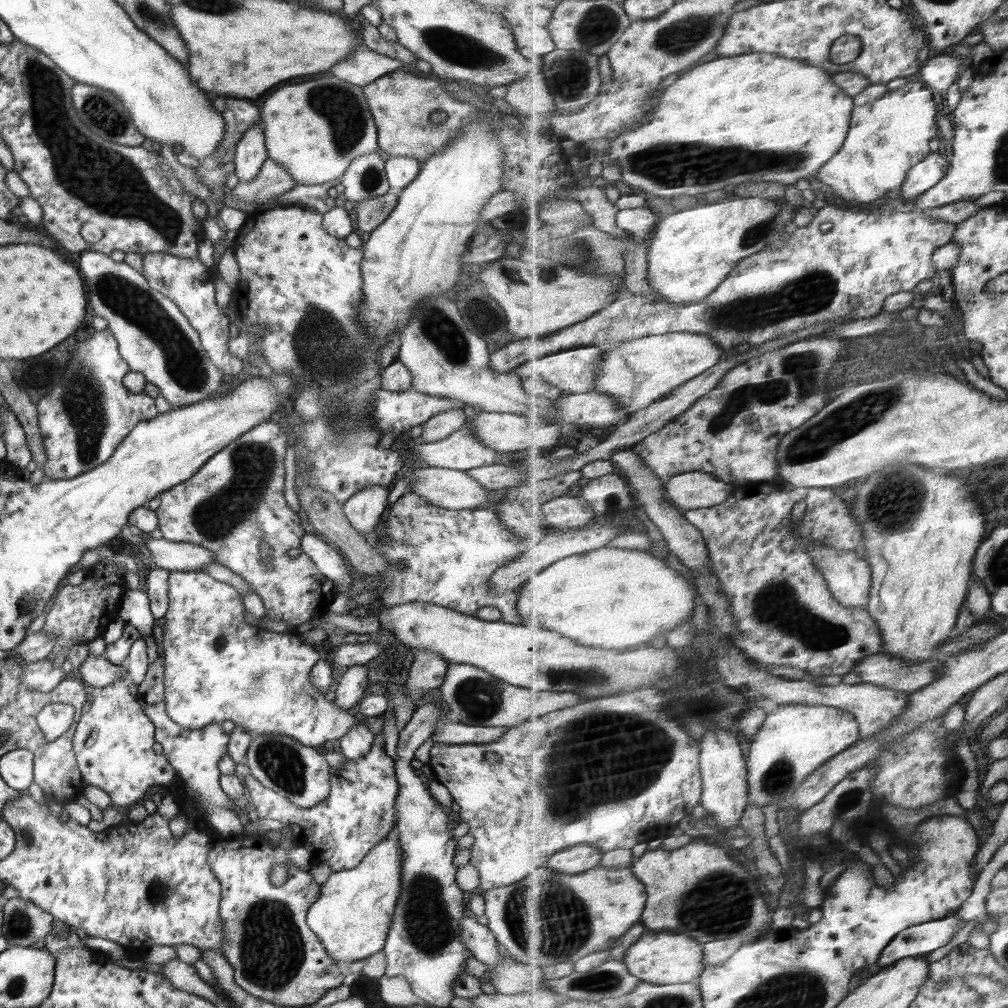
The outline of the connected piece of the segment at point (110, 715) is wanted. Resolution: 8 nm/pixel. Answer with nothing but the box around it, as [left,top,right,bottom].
[72,675,180,809]

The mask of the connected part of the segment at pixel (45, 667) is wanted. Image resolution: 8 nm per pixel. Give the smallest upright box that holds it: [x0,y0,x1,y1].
[21,657,68,692]

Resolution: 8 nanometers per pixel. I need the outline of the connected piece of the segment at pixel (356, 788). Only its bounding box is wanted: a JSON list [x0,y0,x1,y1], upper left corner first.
[288,733,398,872]

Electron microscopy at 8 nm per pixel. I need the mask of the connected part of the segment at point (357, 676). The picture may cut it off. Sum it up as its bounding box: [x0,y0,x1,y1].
[332,665,370,710]

